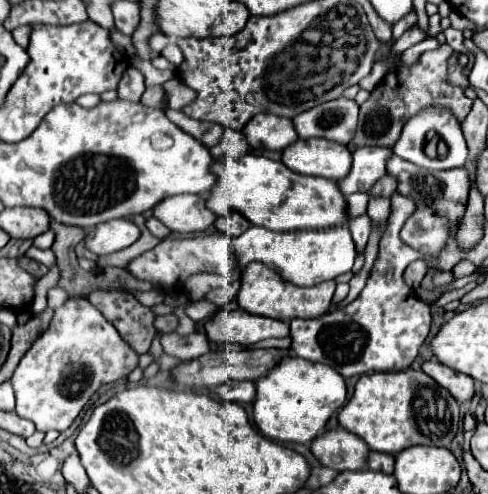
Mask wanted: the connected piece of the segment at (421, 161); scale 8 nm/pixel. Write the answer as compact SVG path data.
M429 107L421 115L415 115L413 119L409 119L409 123L405 123L399 141L393 145L393 153L413 165L441 171L441 169L455 169L465 165L467 143L457 119L449 111Z

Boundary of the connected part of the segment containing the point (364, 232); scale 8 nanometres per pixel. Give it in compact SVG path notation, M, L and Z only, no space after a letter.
M359 215L359 217L353 217L349 221L349 231L353 235L353 241L357 245L357 251L361 253L367 245L367 239L371 235L371 219L369 215Z

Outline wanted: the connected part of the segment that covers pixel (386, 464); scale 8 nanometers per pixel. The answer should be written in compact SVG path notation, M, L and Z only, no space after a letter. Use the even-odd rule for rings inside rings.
M373 453L369 455L369 469L381 471L381 473L393 473L395 469L395 457L389 453Z

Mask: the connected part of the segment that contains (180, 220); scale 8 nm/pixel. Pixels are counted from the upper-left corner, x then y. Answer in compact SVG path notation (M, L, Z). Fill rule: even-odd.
M173 195L163 199L153 209L153 215L175 233L201 233L217 221L203 195Z

